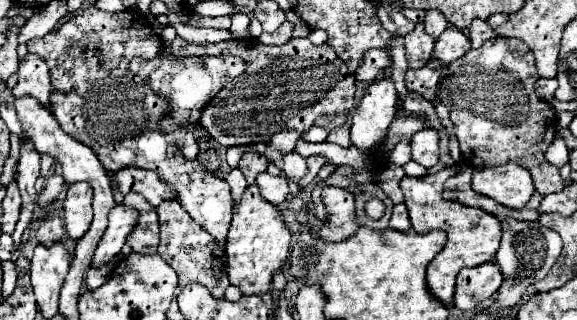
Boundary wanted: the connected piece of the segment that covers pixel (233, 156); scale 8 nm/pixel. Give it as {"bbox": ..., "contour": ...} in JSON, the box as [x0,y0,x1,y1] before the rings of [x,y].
{"bbox":[227,146,255,168],"contour":[[[243,146],[243,148],[227,148],[227,164],[231,166],[231,168],[237,168],[237,162],[239,162],[239,158],[245,154],[245,152],[249,152],[249,150],[255,150],[253,146]]]}

